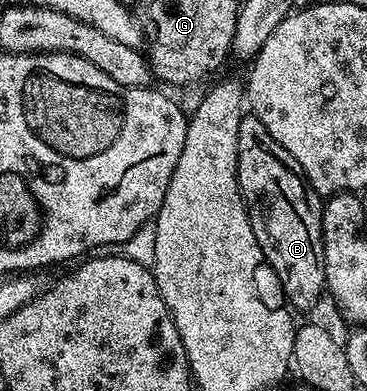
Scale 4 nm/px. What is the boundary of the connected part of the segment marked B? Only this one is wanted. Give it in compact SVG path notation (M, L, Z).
M252 115L242 116L239 123L237 182L264 264L270 265L281 280L281 289L294 310L311 308L321 293L323 297L326 292L321 222L323 199L305 180L297 160L275 143L267 127Z

